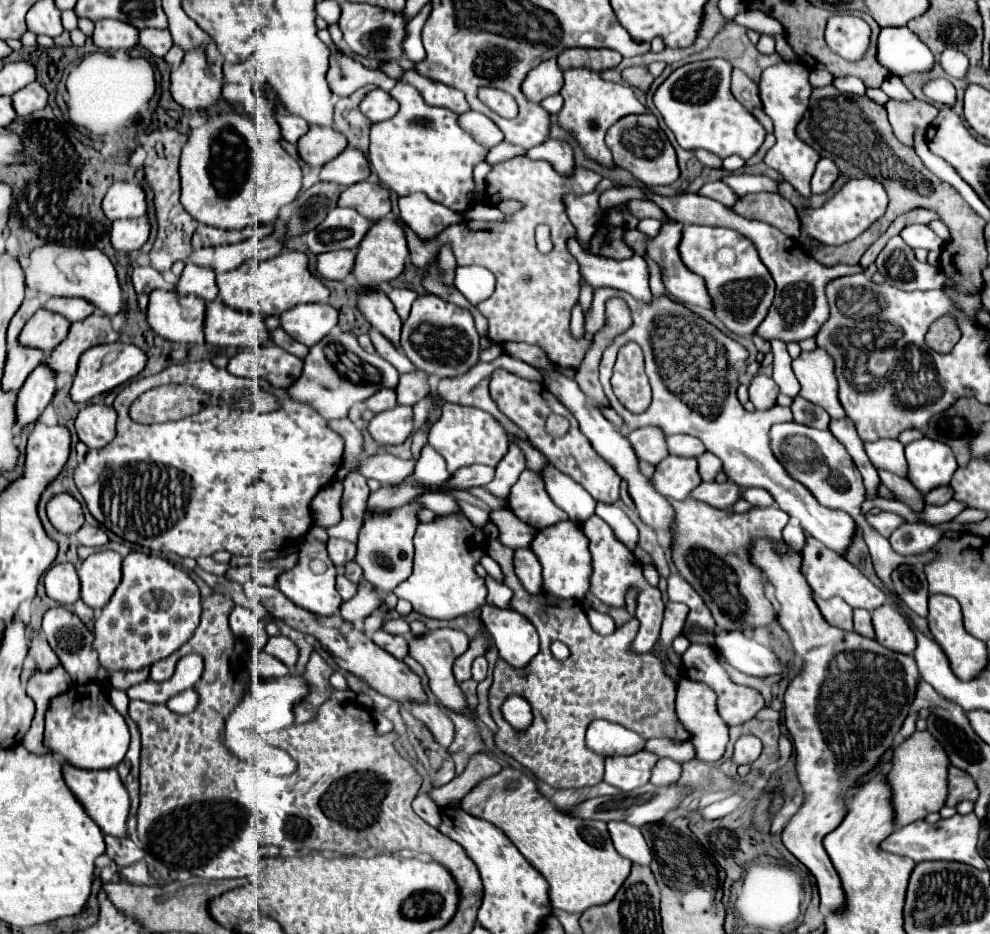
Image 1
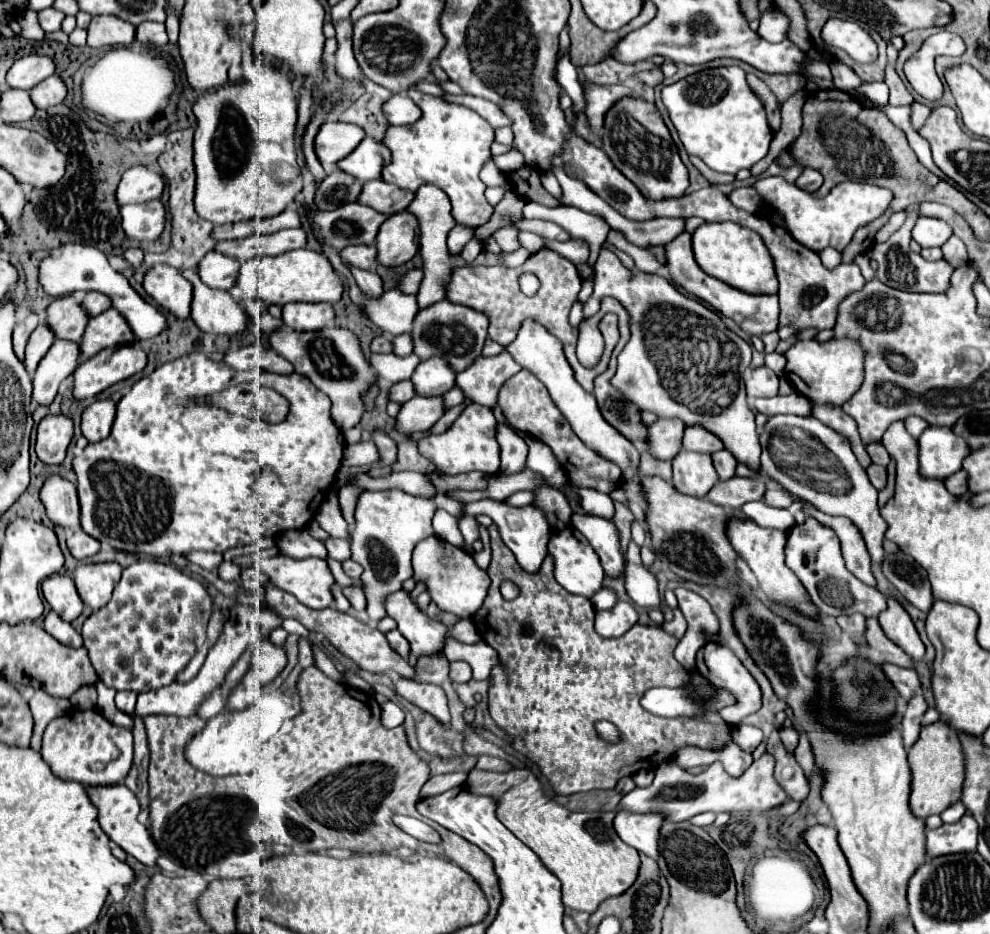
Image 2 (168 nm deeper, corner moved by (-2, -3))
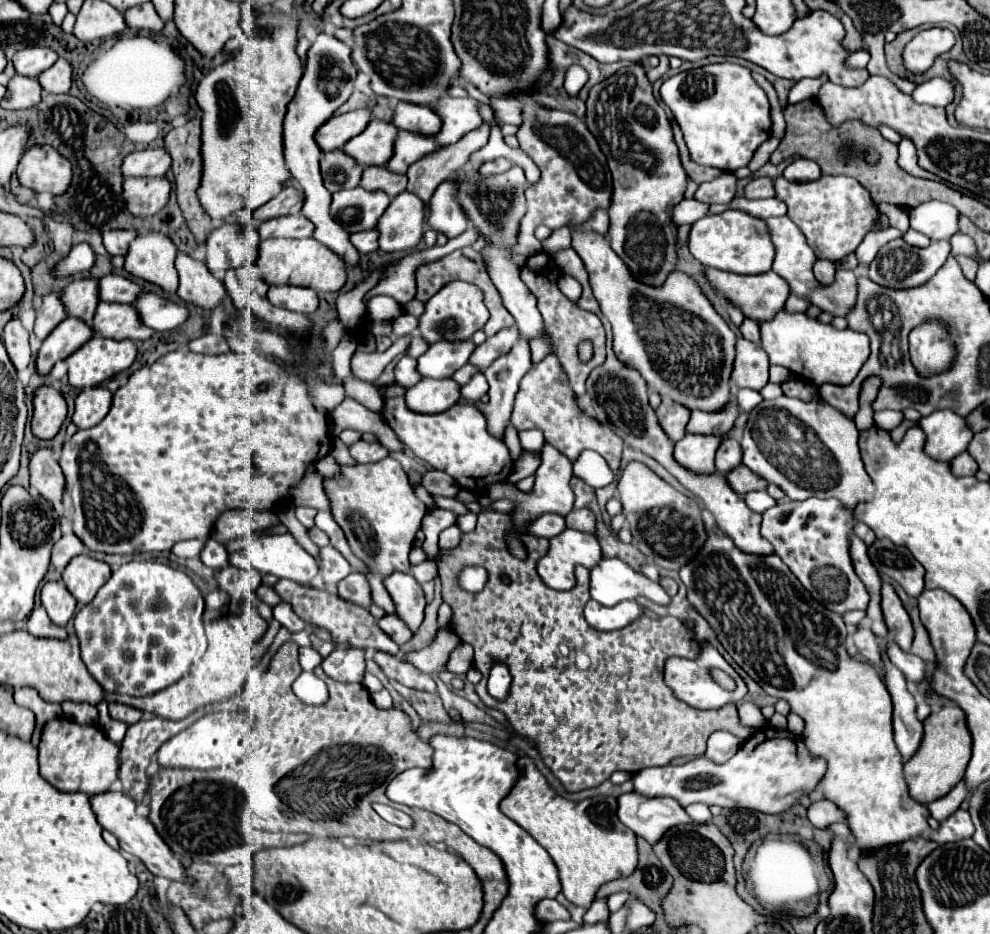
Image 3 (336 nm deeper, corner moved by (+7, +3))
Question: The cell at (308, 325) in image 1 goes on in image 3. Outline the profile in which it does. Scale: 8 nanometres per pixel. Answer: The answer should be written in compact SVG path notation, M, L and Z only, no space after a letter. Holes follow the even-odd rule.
M270 286L268 300L278 306L300 314L312 314L318 308L318 296L312 288L300 286Z

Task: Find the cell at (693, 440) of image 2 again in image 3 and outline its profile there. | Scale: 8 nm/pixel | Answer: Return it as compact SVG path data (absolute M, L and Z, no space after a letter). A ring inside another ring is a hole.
M728 404L726 410L720 410L716 414L694 410L690 414L690 422L688 422L686 430L690 434L702 434L702 436L726 436L734 426L736 416L738 416L738 412L736 412L734 404Z

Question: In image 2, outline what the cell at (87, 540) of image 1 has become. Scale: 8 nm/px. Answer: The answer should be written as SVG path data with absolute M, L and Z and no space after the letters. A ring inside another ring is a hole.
M77 528L71 536L67 536L67 548L75 560L83 560L99 552L99 542L87 536L81 528Z

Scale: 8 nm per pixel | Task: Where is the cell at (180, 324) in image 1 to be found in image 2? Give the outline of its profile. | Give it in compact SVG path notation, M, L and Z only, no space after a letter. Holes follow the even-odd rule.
M155 264L145 272L143 278L145 292L155 298L155 302L175 314L177 318L189 318L191 310L191 282L181 276L181 272L169 264Z

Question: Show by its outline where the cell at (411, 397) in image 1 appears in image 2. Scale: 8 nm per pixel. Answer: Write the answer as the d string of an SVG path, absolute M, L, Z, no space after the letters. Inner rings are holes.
M429 358L419 364L413 372L411 380L415 384L417 394L421 396L441 396L455 386L455 370L443 358Z

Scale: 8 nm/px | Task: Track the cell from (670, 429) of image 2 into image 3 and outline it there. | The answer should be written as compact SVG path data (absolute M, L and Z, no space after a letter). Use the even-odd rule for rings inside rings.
M666 398L656 408L656 416L658 416L658 422L660 422L662 430L668 434L668 438L672 442L678 442L680 438L686 436L686 424L690 420L690 410L688 408L678 406L670 398Z

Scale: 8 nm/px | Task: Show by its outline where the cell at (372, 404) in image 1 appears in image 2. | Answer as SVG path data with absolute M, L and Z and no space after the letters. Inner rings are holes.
M401 380L401 382L393 384L389 390L389 398L395 402L401 402L401 404L411 400L413 396L415 396L415 386L411 384L411 380Z

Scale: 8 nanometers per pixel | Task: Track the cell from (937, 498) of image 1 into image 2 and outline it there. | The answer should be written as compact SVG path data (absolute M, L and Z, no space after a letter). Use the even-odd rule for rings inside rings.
M963 470L955 472L953 476L949 476L949 478L945 480L945 484L947 484L949 492L955 492L955 496L963 496L963 494L967 494L967 492L969 492L967 482L969 482L969 474L967 474L967 472L963 472Z

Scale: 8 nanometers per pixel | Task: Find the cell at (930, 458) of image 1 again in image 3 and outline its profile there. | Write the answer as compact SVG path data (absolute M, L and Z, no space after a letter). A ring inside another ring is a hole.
M938 410L930 416L920 418L920 428L926 434L924 452L938 462L952 462L958 454L968 448L972 432L964 418L952 414L952 410Z

